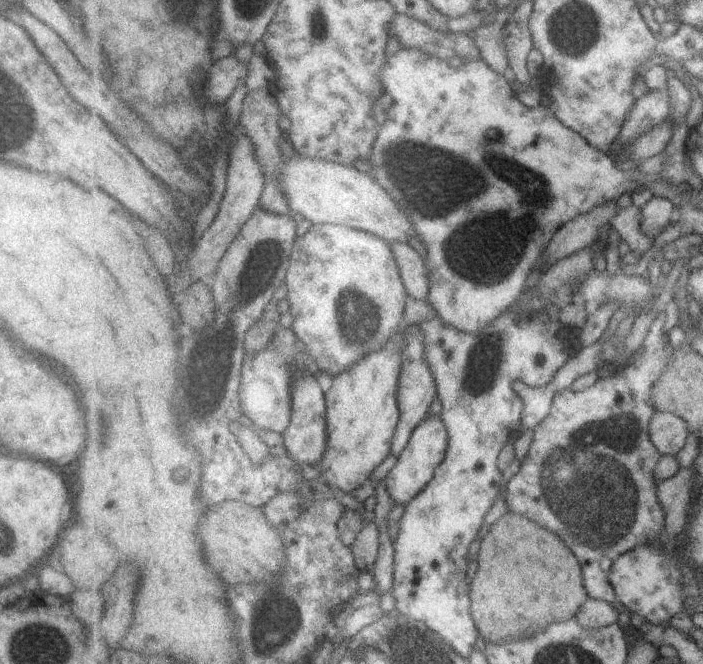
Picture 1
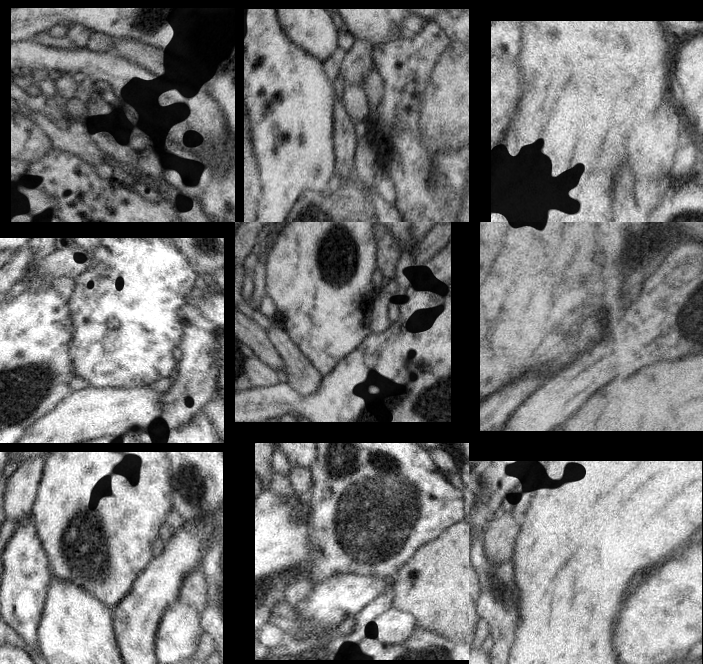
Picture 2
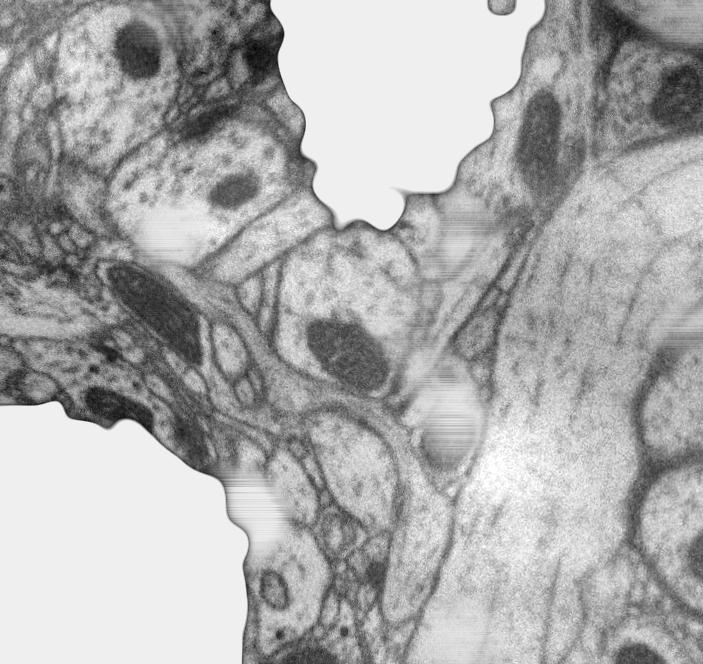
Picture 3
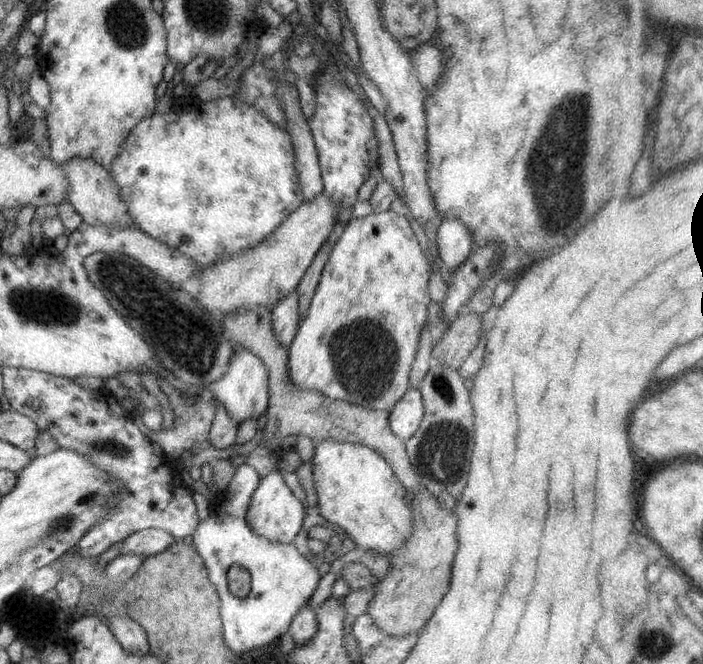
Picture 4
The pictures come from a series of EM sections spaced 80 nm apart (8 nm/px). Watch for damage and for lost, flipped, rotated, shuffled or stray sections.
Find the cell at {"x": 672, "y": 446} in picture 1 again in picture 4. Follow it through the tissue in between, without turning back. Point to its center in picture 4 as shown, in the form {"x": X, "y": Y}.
{"x": 8, "y": 425}

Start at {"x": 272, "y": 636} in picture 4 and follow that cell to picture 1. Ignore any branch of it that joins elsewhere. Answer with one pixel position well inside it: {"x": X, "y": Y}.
{"x": 477, "y": 376}

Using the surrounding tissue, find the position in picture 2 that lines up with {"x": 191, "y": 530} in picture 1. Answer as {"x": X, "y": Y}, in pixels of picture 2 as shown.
{"x": 543, "y": 94}

